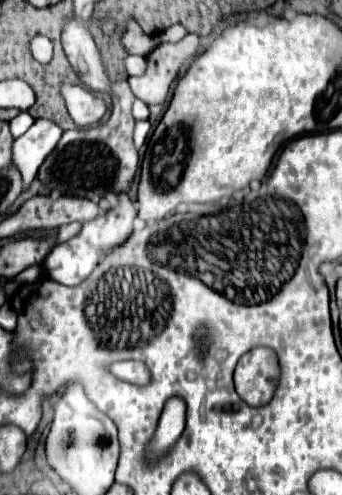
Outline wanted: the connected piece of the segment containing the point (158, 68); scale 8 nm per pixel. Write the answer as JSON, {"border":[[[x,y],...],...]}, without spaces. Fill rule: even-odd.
{"border":[[[196,33],[186,35],[178,43],[162,43],[146,57],[148,69],[142,77],[130,79],[132,93],[146,105],[160,105],[170,93],[172,81],[178,77],[186,59],[194,57],[202,45],[202,37]]]}

